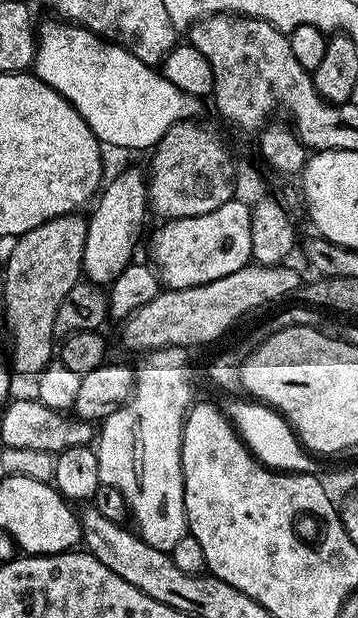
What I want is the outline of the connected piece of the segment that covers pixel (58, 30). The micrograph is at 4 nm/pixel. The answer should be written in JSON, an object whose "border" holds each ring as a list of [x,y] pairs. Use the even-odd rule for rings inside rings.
{"border":[[[51,21],[38,26],[34,73],[76,109],[105,147],[148,152],[174,124],[197,117],[201,99],[174,88],[157,67],[147,66],[126,48],[106,42],[86,28]]]}

